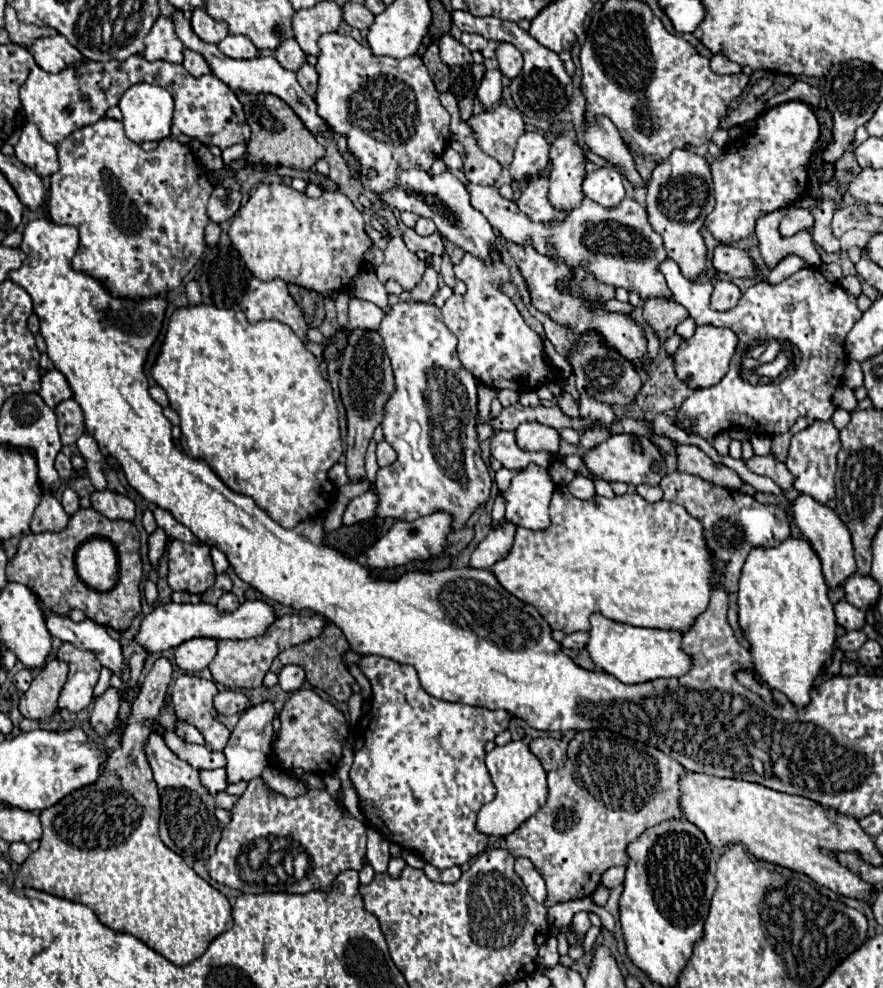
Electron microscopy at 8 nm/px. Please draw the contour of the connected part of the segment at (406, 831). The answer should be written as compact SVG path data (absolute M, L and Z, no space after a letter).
M346 652L344 654L344 664L356 664L362 674L370 680L372 684L372 708L366 716L362 716L362 720L358 722L358 730L362 730L362 734L354 740L354 764L352 764L352 770L350 770L350 780L358 792L358 798L360 798L360 808L368 820L370 826L374 826L376 830L380 830L384 836L388 836L394 844L400 844L402 848L408 848L408 850L414 850L416 854L420 854L426 862L430 862L432 866L436 866L438 870L444 870L444 868L450 868L450 866L462 866L466 862L470 862L474 856L478 856L480 852L480 842L482 842L482 850L486 848L486 834L478 832L476 830L476 814L478 810L490 802L494 796L496 796L496 788L490 780L490 774L486 770L486 764L484 764L484 744L488 740L494 740L494 736L502 730L506 730L510 726L510 714L504 712L504 710L488 710L488 708L478 708L478 706L464 706L460 702L444 702L444 700L438 700L430 694L426 694L426 690L420 686L420 680L418 680L418 674L412 666L404 666L404 664L398 664L394 660L382 660L380 656L360 656L358 652Z

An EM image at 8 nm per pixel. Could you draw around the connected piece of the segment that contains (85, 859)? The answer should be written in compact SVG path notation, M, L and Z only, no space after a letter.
M160 656L152 670L146 674L142 688L132 704L132 714L128 718L126 732L122 736L120 748L114 750L102 764L100 780L70 792L54 804L40 812L42 838L40 848L28 856L16 874L16 888L36 888L72 902L90 906L98 920L116 930L126 932L148 944L152 950L168 958L170 962L184 966L200 958L210 942L222 932L234 926L232 906L224 894L202 880L178 854L174 854L158 836L160 820L160 794L152 778L152 770L144 758L146 738L152 734L152 724L164 704L164 694L172 676L170 660Z

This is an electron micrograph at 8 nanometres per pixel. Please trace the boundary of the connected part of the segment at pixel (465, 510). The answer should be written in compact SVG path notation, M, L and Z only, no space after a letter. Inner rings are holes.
M400 302L394 304L380 326L380 336L384 340L384 348L392 362L396 392L386 404L386 416L382 420L384 440L396 450L398 458L394 464L384 466L376 474L376 490L380 496L378 516L380 518L396 518L396 520L416 520L434 510L446 510L454 516L452 528L460 530L472 512L484 504L490 496L490 474L486 462L480 458L478 442L476 442L476 380L474 376L460 364L456 354L456 336L442 322L440 308L424 302ZM416 420L420 424L420 460L414 458L412 446L398 438L402 436L410 422Z

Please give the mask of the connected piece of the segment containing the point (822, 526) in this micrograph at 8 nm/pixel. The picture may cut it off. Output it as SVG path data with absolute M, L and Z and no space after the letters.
M800 494L798 498L790 500L790 510L792 510L794 524L800 528L802 538L810 542L810 546L814 548L814 552L820 558L826 582L832 588L840 586L850 574L856 572L856 562L854 562L854 552L852 552L852 540L848 536L848 528L844 528L844 524L840 524L840 518L836 516L836 512L832 508L828 508L826 504L816 502L808 494Z

